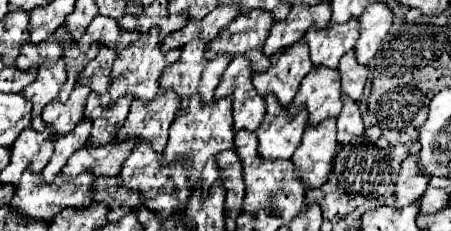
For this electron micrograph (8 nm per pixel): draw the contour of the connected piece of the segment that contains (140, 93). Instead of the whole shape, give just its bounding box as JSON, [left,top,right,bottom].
[109,27,181,103]

